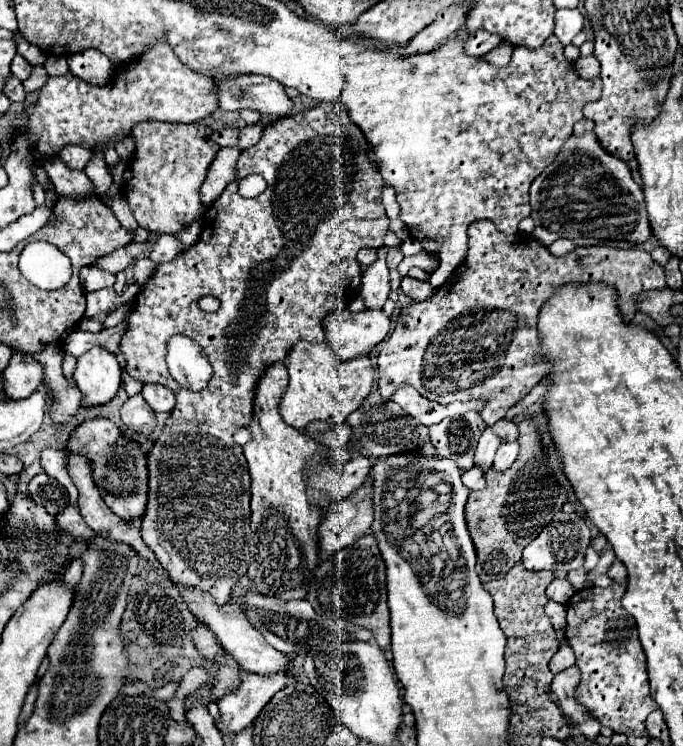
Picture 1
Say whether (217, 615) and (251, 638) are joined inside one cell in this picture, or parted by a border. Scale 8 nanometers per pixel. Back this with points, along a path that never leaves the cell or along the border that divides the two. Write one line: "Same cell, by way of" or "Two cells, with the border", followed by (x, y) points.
Same cell, by way of (233, 628)

